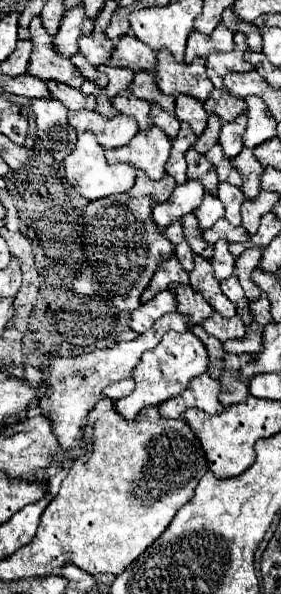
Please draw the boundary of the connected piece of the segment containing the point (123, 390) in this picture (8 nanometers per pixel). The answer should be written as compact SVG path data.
M126 379L126 381L120 381L120 383L116 383L116 385L106 387L106 389L104 389L104 395L106 395L106 397L116 397L116 399L120 399L120 397L130 395L132 391L134 391L134 379Z

